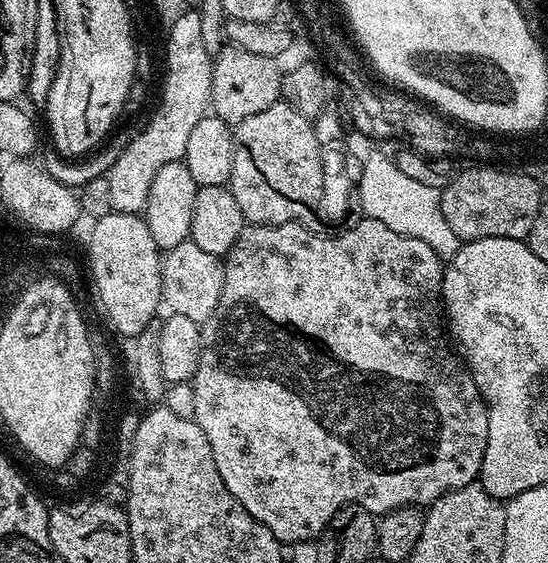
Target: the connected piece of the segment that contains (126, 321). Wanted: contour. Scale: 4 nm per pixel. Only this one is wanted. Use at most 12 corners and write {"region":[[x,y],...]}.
{"region":[[111,211],[90,273],[126,339],[159,312],[162,257],[145,220]]}

